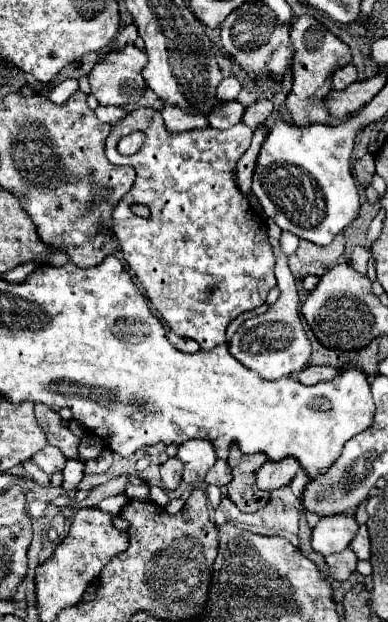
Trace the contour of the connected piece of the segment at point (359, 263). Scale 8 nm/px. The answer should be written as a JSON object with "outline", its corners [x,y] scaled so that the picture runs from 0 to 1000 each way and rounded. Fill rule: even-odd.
{"outline":[[[915,395],[905,402],[905,415],[899,415],[899,428],[910,428],[915,434],[925,434],[930,441],[946,441],[946,402],[936,395]]]}

